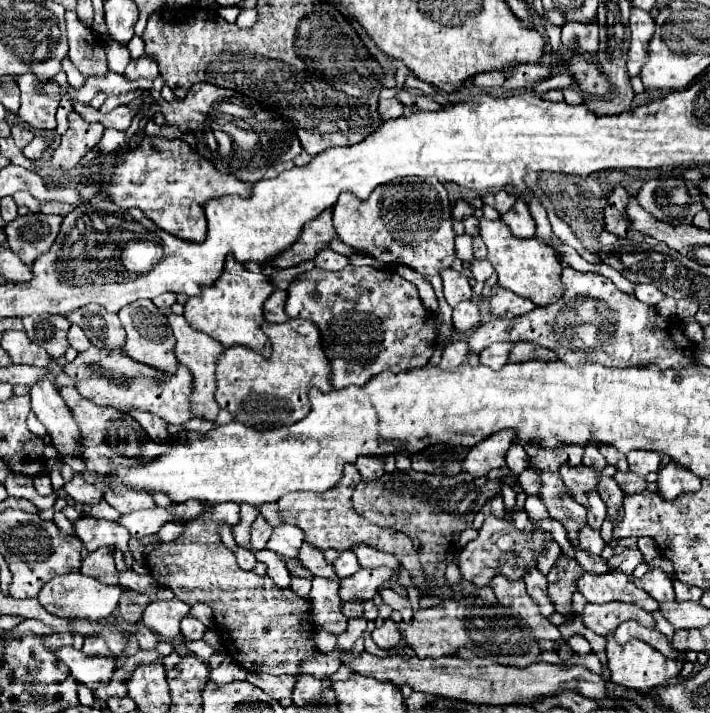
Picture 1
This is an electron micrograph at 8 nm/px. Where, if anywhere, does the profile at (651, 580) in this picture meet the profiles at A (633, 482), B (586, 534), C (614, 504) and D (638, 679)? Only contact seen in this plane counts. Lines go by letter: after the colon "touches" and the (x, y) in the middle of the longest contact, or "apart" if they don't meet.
A: apart
B: apart
C: apart
D: apart

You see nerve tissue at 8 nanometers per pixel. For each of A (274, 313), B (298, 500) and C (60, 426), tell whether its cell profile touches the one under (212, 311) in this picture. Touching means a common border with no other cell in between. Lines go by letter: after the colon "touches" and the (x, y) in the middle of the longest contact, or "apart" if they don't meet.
A: touches (264, 304)
B: apart
C: apart

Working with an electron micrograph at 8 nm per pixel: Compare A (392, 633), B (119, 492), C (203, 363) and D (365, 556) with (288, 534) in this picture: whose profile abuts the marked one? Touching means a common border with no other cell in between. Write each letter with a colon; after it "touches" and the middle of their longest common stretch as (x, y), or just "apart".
A: apart
B: apart
C: apart
D: apart

